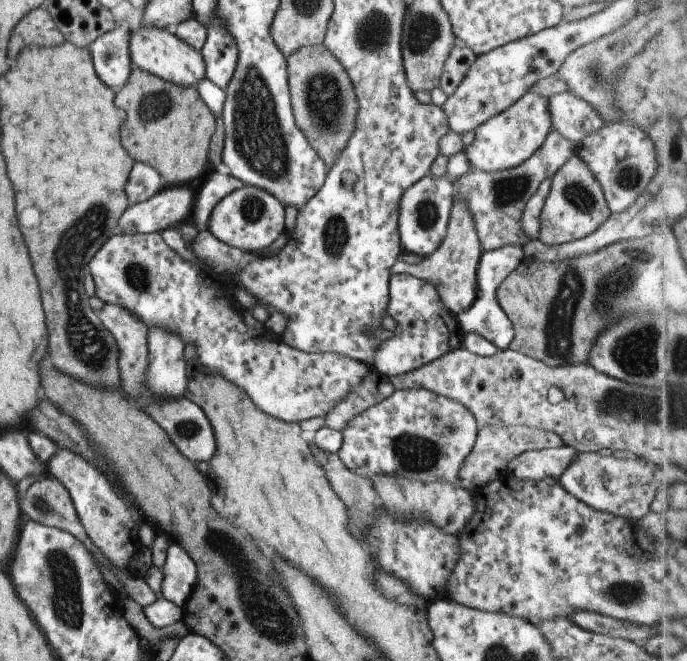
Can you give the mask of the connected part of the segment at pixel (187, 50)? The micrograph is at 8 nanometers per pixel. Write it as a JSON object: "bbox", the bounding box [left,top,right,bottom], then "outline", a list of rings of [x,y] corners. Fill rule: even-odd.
{"bbox":[129,27,206,87],"outline":[[[139,27],[137,30],[131,30],[129,32],[129,51],[131,62],[134,62],[136,66],[160,78],[169,80],[174,84],[194,87],[197,86],[199,80],[206,77],[205,62],[203,61],[201,53],[189,44],[186,44],[186,41],[177,37],[173,30],[158,27]]]}

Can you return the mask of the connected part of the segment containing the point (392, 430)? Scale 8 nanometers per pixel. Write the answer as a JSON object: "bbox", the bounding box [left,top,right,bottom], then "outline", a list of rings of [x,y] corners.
{"bbox":[337,389,479,484],"outline":[[[406,389],[394,391],[392,396],[352,417],[341,430],[343,443],[337,452],[340,460],[357,475],[374,479],[389,476],[394,479],[433,483],[459,484],[459,468],[472,450],[479,430],[474,415],[461,404],[450,398],[441,397],[430,391]]]}

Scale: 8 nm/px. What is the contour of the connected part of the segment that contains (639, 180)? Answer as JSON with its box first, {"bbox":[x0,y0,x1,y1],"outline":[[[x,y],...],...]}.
{"bbox":[576,119,657,213],"outline":[[[614,119],[604,123],[596,132],[585,136],[576,148],[576,154],[588,165],[602,187],[607,205],[612,213],[624,212],[656,180],[657,158],[654,141],[646,128],[630,121]]]}

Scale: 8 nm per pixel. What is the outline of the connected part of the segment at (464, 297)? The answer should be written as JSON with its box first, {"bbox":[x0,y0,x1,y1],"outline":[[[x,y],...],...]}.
{"bbox":[391,199,483,315],"outline":[[[459,199],[453,203],[453,209],[447,224],[446,236],[436,250],[423,257],[416,264],[408,264],[397,259],[392,265],[391,274],[412,275],[433,284],[444,306],[454,315],[468,310],[477,297],[477,268],[483,250],[467,205]]]}

